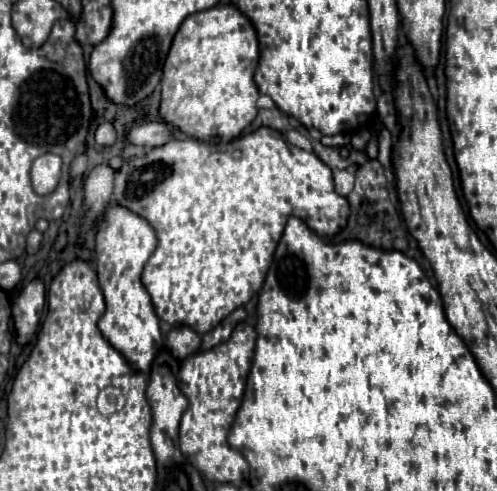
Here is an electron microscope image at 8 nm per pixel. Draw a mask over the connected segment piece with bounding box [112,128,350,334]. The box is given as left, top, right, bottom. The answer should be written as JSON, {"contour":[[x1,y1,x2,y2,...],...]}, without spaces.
{"contour":[[258,128,258,130,254,130,250,134,244,134,244,136,240,136,240,138,236,138,232,142,228,142,228,144,204,142,192,137,173,139,172,142,168,142,168,144,164,144,160,148,150,150,144,156,138,156,138,158,132,158,132,160,124,162,124,166,120,170,116,170,112,198,116,202,126,204,132,212,144,216,158,232,158,248,150,256,150,260,146,262,144,274,142,274,142,282,144,282,144,286,146,286,146,290,148,290,148,294,152,298,152,304,156,308,158,318,164,320,166,324,172,324,172,326,188,326,188,328,192,328,194,332,200,332,200,334,206,334,206,332,214,330,216,324,220,324,238,306,244,306,254,296,254,292,258,292,262,288,264,276,268,272,268,264,272,262,272,254,274,254,274,250,278,246,278,240,282,236,284,224,286,224,290,214,296,214,296,218,304,220,308,228,312,228,318,236,326,236,326,238,330,238,338,230,342,230,346,226,348,216,350,216,348,200,334,190,332,170,316,154,306,152,306,150,302,150,298,146,292,146,286,140,284,134,280,134,278,130,272,130,272,128]]}

